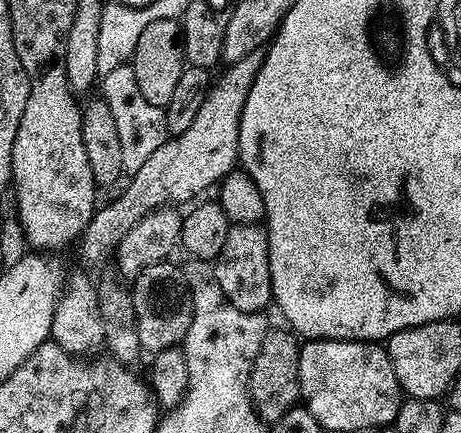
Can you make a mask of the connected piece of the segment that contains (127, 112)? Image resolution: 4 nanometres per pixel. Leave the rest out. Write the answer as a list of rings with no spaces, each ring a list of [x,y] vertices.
[[[129,63],[114,68],[112,72],[101,77],[98,90],[101,90],[101,99],[108,103],[113,113],[114,124],[117,125],[118,137],[121,139],[122,164],[127,175],[142,168],[155,149],[160,148],[169,137],[166,128],[165,112],[163,107],[154,105],[139,91],[138,80]]]

